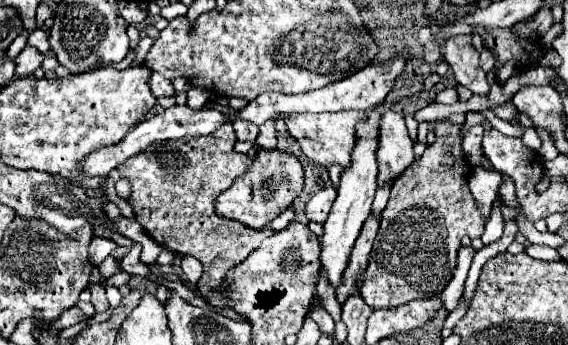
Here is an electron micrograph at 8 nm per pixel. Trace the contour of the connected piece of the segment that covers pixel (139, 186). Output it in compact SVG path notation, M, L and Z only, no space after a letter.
M227 123L209 135L173 139L169 143L155 143L153 147L147 147L139 155L133 155L133 159L127 159L125 163L121 163L121 167L117 167L119 175L131 183L131 195L125 201L133 207L137 221L143 225L143 229L161 247L181 255L193 255L203 263L203 277L197 283L197 289L201 295L209 295L213 291L223 289L221 283L225 281L225 273L233 269L237 263L241 263L245 257L249 257L269 233L274 233L267 229L257 231L257 229L245 227L243 223L229 221L217 215L215 211L217 195L229 189L231 183L239 175L243 175L249 169L249 163L253 161L247 153L235 151L235 143L237 143L237 135L233 127Z

